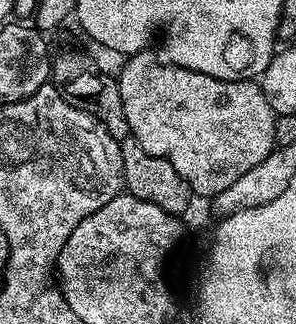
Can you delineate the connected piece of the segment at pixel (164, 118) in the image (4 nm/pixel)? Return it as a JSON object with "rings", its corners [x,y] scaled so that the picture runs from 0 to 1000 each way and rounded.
{"rings":[[[507,157],[443,164],[416,188],[426,191],[416,194],[412,216],[392,225],[392,247],[405,281],[405,318],[419,318],[419,367],[432,367],[439,420],[466,432],[473,454],[486,454],[486,466],[500,466],[500,478],[527,478],[541,491],[568,491],[568,503],[581,503],[581,515],[595,515],[595,528],[608,528],[608,540],[635,565],[645,599],[669,605],[672,596],[676,605],[699,608],[699,614],[733,608],[743,590],[757,590],[757,577],[784,577],[784,565],[797,565],[797,552],[811,552],[811,540],[828,540],[838,528],[851,528],[851,515],[865,515],[865,503],[892,503],[892,491],[905,491],[912,469],[932,457],[926,432],[926,367],[932,352],[882,259],[858,250],[716,244],[716,231],[676,231],[676,219],[649,219],[605,201],[578,201],[557,185],[547,185],[551,191],[530,188],[507,167]]]}

